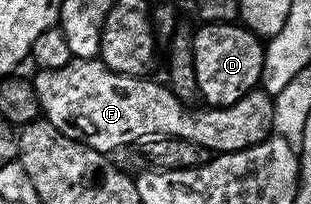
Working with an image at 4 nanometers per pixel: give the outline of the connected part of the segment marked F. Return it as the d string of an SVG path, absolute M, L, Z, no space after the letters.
M74 59L63 67L37 69L34 74L33 90L44 120L73 141L106 155L112 154L112 149L159 137L182 137L213 155L234 153L265 140L271 133L273 97L260 87L230 105L200 107L188 113L168 84L116 73L99 59Z

